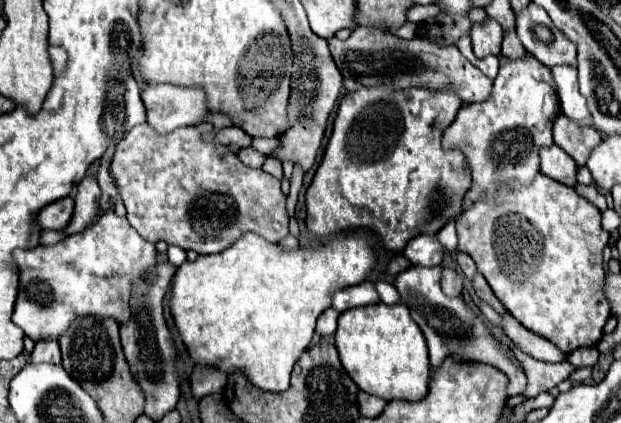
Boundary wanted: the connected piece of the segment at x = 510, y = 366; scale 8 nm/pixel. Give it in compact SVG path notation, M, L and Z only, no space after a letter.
M410 267L396 277L396 289L402 297L402 303L408 305L412 319L422 329L428 351L430 351L430 365L438 369L446 357L454 357L456 361L474 361L474 363L488 363L500 369L508 379L508 395L520 395L526 389L526 375L524 371L514 365L508 355L508 347L490 333L486 323L464 303L464 299L450 299L440 289L440 271L442 267Z

